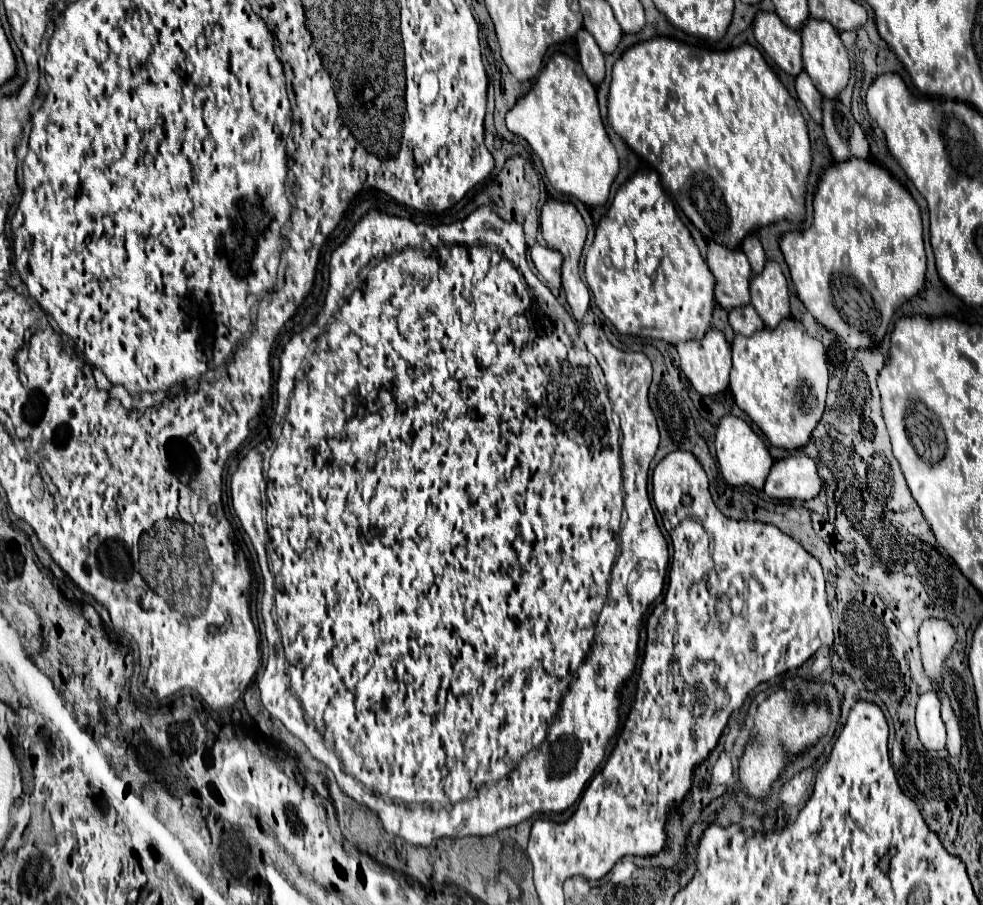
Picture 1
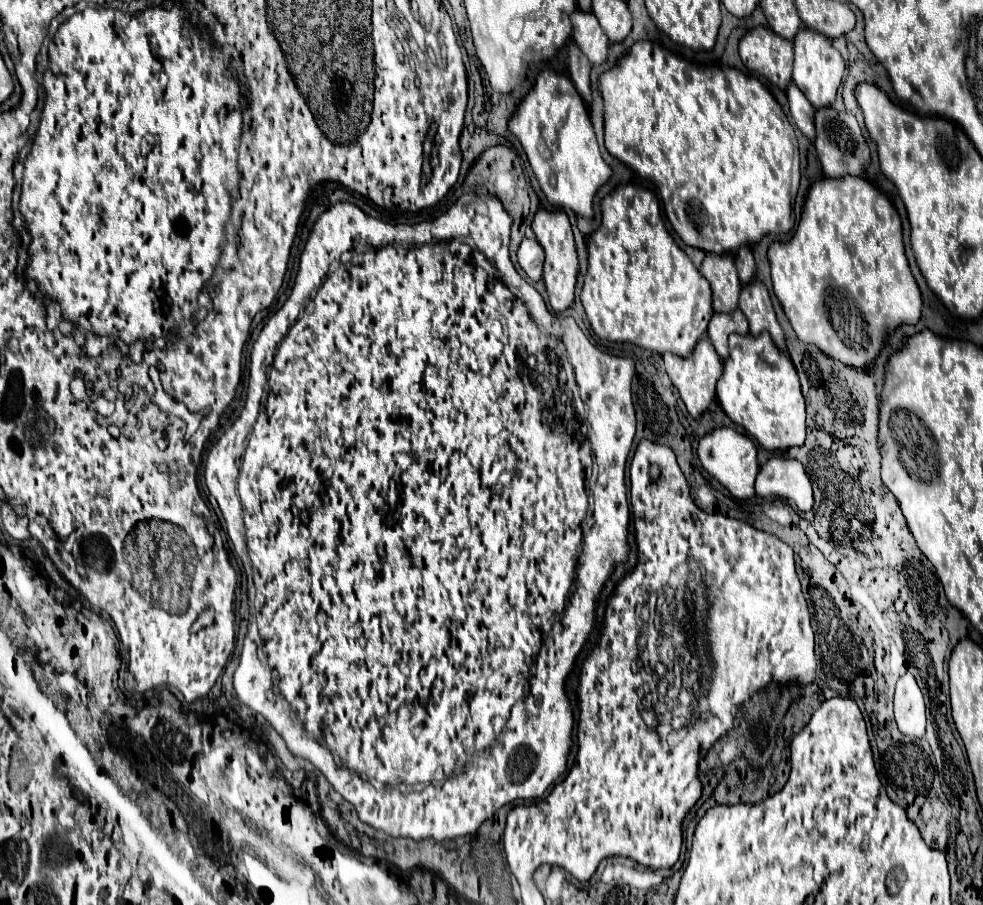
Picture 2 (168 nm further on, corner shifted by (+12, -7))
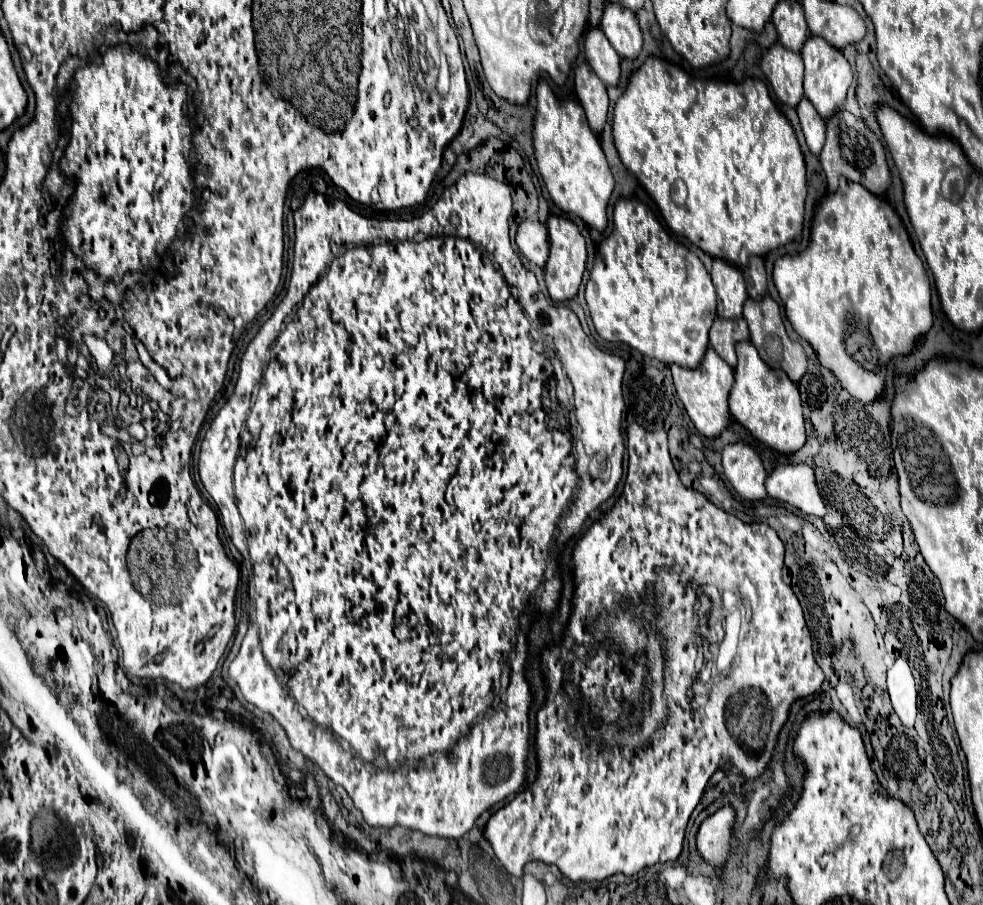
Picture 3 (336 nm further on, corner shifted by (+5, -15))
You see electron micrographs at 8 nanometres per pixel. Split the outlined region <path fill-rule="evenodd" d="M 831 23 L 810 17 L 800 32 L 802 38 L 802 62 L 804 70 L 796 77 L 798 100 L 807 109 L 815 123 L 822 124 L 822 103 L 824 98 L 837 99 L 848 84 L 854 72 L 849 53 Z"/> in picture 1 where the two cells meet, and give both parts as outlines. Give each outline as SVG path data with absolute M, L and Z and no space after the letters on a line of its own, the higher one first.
M810 17L800 32L802 38L803 68L809 74L811 82L826 99L837 99L848 84L854 72L849 53L845 49L837 31L831 23Z
M805 70L801 71L796 77L795 85L796 96L801 101L800 103L807 109L815 123L822 124L822 103L824 97L813 85L809 74Z

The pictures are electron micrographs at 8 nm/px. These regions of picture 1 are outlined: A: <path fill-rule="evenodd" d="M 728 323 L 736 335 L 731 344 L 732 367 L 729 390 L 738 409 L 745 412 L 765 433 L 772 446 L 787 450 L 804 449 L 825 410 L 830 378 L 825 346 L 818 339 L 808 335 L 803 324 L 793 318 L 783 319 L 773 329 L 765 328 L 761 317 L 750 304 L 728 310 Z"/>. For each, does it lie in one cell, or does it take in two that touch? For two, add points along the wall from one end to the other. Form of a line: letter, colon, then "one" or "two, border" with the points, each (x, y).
A: two, border (764, 328), (755, 330), (751, 334), (739, 333), (736, 336)

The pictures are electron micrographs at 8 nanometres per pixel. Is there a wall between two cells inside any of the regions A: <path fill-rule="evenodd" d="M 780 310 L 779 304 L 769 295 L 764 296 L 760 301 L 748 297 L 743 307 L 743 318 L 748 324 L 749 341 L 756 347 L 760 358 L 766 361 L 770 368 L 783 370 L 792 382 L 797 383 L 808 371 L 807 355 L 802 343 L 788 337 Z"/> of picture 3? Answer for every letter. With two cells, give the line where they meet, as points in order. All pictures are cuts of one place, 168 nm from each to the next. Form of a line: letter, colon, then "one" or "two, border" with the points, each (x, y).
A: one

